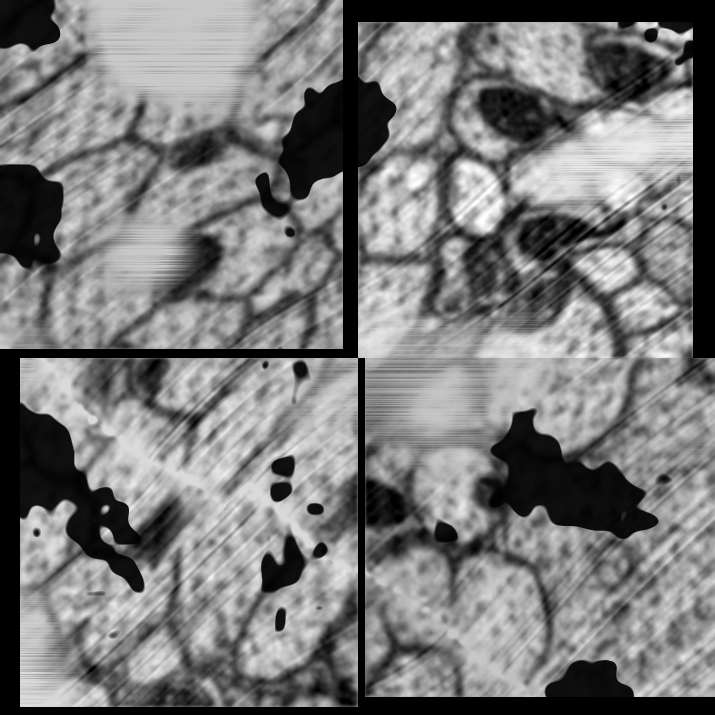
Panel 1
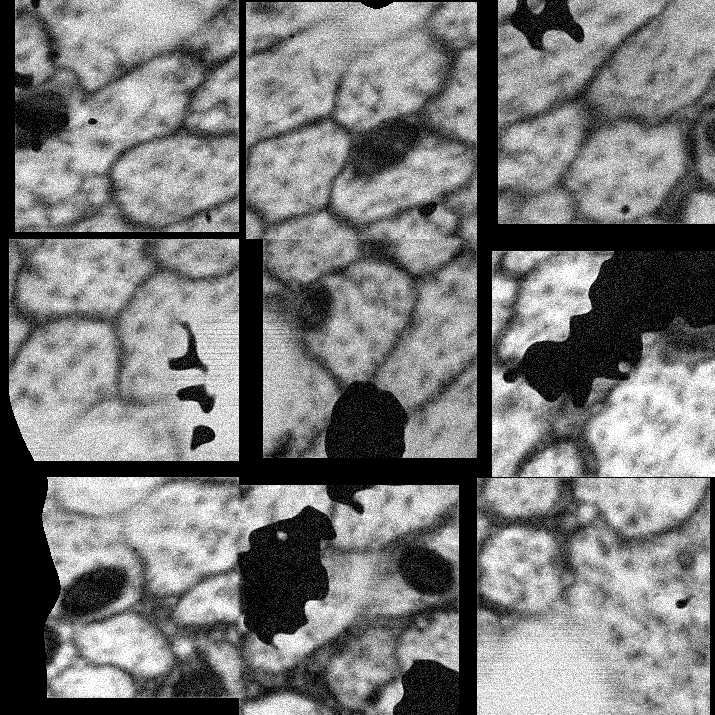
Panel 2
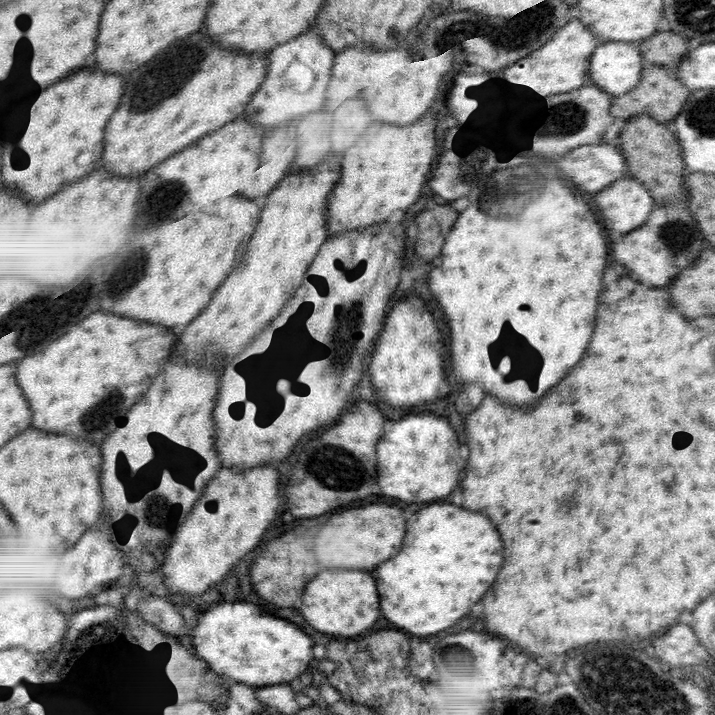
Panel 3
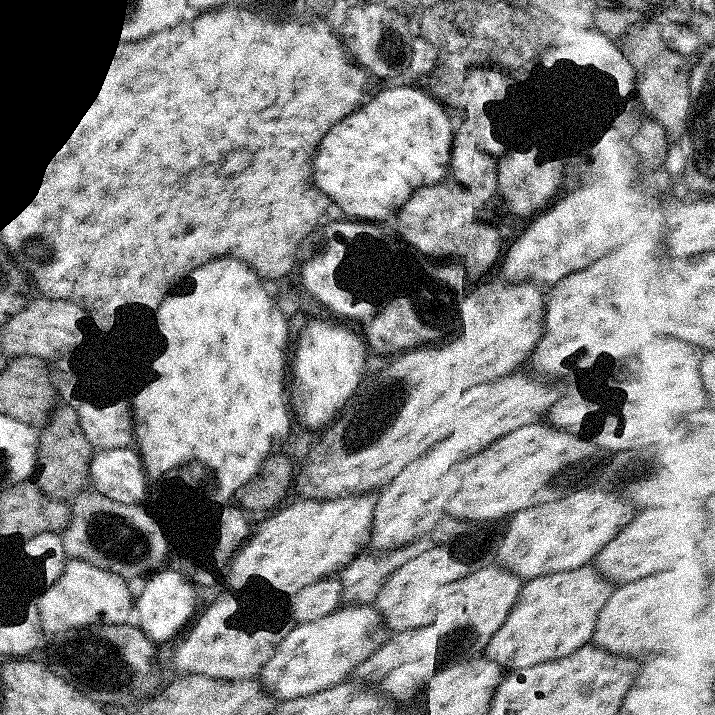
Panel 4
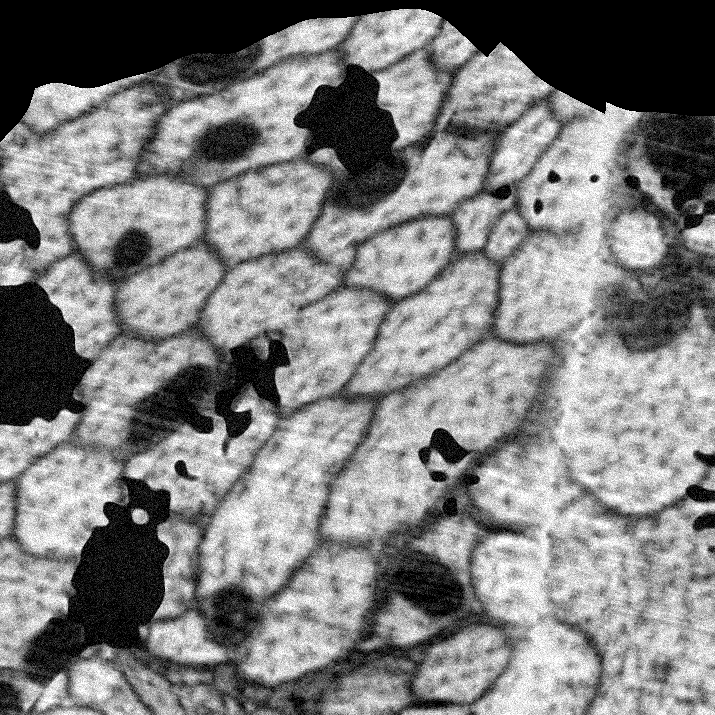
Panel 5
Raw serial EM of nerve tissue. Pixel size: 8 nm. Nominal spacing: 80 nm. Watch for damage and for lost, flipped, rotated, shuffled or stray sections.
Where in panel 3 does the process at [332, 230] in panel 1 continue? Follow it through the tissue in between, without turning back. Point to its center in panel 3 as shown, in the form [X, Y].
[349, 119]

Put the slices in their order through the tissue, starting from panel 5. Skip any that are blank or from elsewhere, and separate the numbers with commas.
5, 2, 3, 4, 1

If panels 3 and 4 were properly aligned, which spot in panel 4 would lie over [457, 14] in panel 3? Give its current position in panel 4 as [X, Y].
[95, 698]

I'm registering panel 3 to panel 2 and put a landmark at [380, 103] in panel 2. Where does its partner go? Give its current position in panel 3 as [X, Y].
[163, 21]

